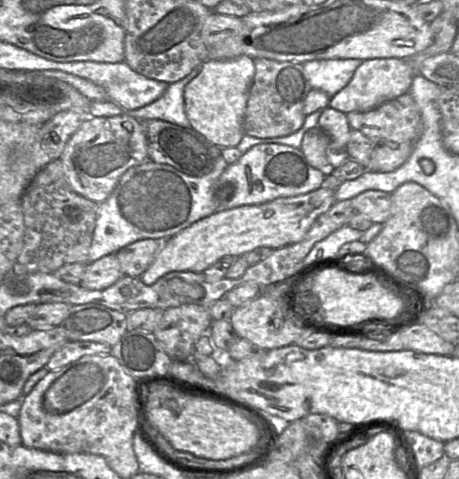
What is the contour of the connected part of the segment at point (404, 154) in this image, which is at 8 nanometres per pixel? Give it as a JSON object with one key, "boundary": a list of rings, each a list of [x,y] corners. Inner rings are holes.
{"boundary":[[[410,92],[366,112],[346,114],[349,126],[362,132],[372,144],[372,154],[366,170],[387,173],[399,168],[411,155],[421,133],[421,115]]]}

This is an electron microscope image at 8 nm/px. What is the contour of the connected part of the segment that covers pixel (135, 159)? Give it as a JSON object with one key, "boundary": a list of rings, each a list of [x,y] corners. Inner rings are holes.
{"boundary":[[[126,112],[113,117],[85,117],[68,140],[60,160],[72,189],[89,200],[102,203],[128,169],[149,160],[143,124]]]}

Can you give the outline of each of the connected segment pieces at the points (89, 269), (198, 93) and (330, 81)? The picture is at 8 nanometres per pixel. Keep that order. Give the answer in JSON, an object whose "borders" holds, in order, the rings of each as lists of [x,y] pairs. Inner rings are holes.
{"borders":[[[[109,254],[86,265],[80,286],[89,290],[103,290],[123,277],[116,254]]],[[[254,59],[206,60],[198,75],[184,88],[184,107],[193,129],[220,148],[237,147],[245,135],[244,117],[255,75]]],[[[324,59],[303,63],[311,89],[324,91],[333,97],[352,79],[356,69],[362,64],[360,59]]]]}

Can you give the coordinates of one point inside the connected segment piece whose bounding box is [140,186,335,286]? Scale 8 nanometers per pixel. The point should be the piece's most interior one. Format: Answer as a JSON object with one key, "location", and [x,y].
{"location":[283,221]}

